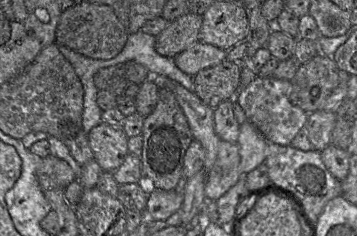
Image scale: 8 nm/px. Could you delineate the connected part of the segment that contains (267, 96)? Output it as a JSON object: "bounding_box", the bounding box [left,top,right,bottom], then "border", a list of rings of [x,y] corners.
{"bounding_box":[234,76,308,145],"border":[[[257,76],[243,90],[239,90],[234,100],[242,107],[247,120],[265,137],[268,143],[291,145],[297,133],[305,126],[308,114],[289,100],[290,80],[273,76]]]}

